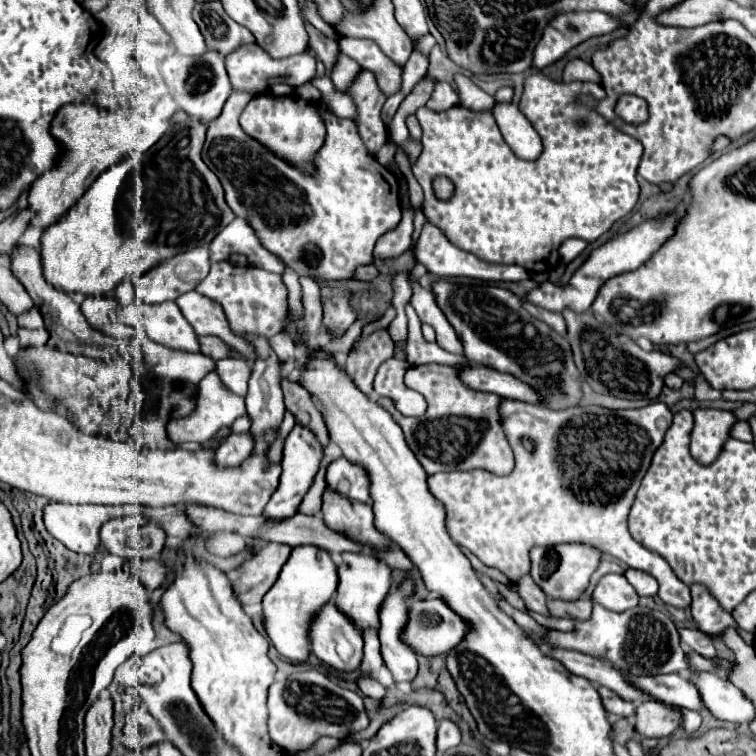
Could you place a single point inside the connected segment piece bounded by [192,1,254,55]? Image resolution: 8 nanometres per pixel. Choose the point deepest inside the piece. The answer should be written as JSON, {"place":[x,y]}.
{"place":[221,33]}

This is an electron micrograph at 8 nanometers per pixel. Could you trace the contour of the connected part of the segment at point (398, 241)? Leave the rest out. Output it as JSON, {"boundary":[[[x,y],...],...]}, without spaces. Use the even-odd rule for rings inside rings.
{"boundary":[[[414,207],[402,211],[402,221],[398,223],[398,227],[390,229],[376,241],[374,257],[396,257],[402,251],[406,251],[406,247],[410,247],[414,231],[414,215],[416,215]]]}

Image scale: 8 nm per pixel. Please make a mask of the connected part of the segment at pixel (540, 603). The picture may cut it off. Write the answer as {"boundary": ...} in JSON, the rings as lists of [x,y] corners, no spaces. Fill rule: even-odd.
{"boundary":[[[530,575],[522,577],[518,583],[516,583],[516,589],[520,593],[520,597],[524,599],[526,607],[534,613],[540,613],[544,617],[552,617],[548,615],[548,607],[546,607],[546,595],[542,593],[542,589],[532,581]]]}

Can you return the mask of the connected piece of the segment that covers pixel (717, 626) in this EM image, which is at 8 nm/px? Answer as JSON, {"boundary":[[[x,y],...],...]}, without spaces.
{"boundary":[[[692,585],[690,589],[692,589],[690,611],[692,611],[692,619],[694,619],[694,623],[696,623],[696,627],[700,631],[704,631],[704,633],[720,633],[726,627],[734,625],[732,615],[722,611],[718,601],[708,593],[706,587]]]}

